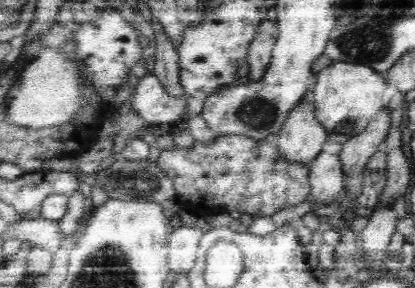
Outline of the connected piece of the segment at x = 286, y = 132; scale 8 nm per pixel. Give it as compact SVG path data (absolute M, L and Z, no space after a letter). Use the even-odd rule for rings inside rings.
M305 97L286 117L275 142L289 160L309 164L328 143L326 130L316 118L315 105Z

